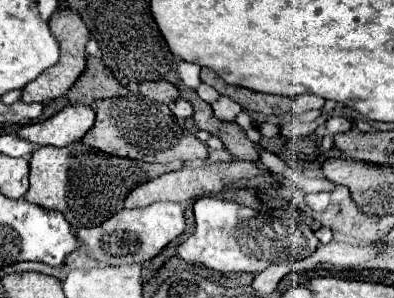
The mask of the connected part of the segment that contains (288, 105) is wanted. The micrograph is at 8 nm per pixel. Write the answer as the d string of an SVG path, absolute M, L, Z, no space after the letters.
M202 68L202 82L206 82L208 86L216 88L220 94L228 96L230 100L238 102L244 110L252 110L252 112L262 112L266 116L270 114L284 114L284 112L292 112L294 110L294 102L292 98L286 96L272 96L272 94L260 94L260 92L252 92L246 88L238 88L238 86L228 86L226 82L222 82L212 70Z

